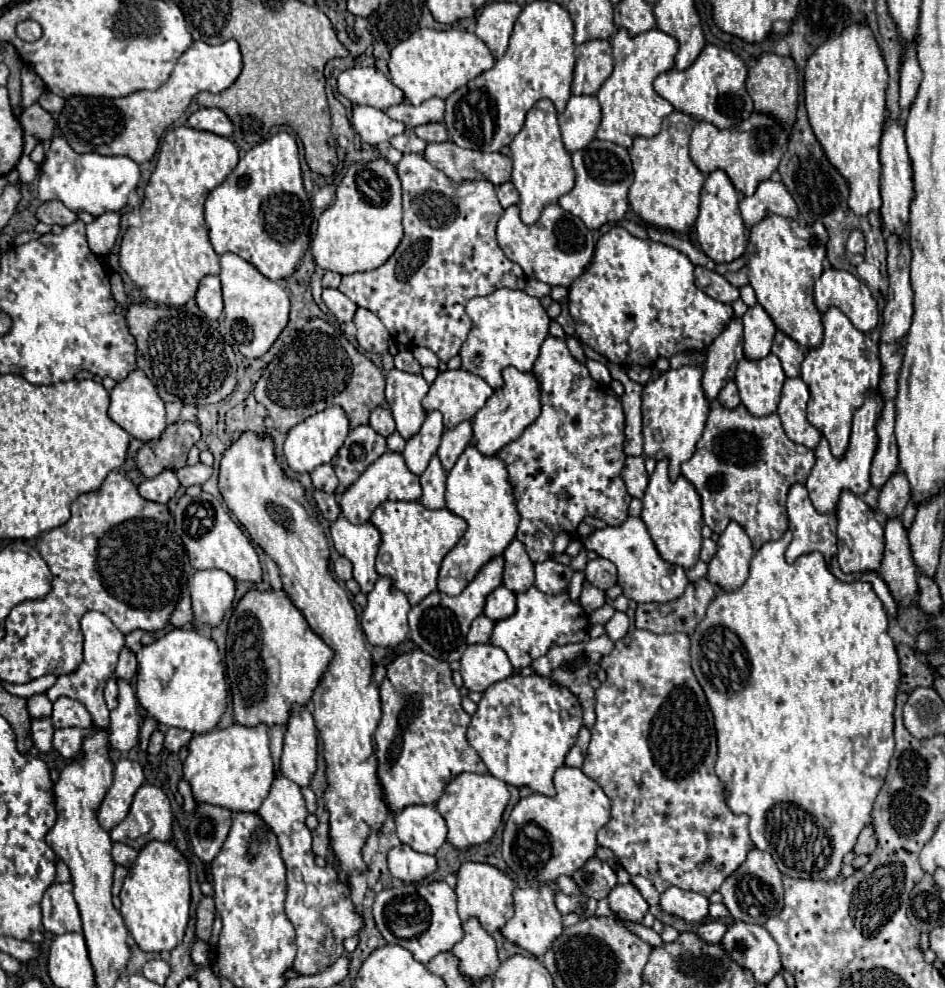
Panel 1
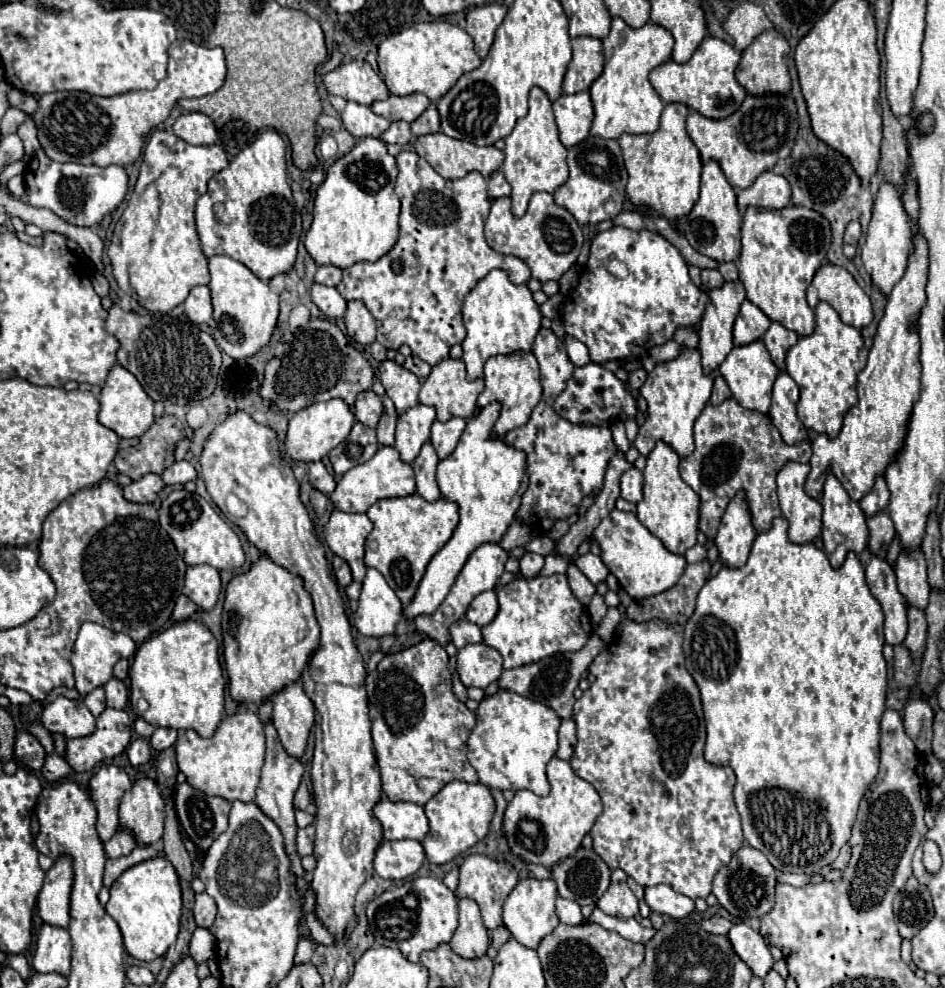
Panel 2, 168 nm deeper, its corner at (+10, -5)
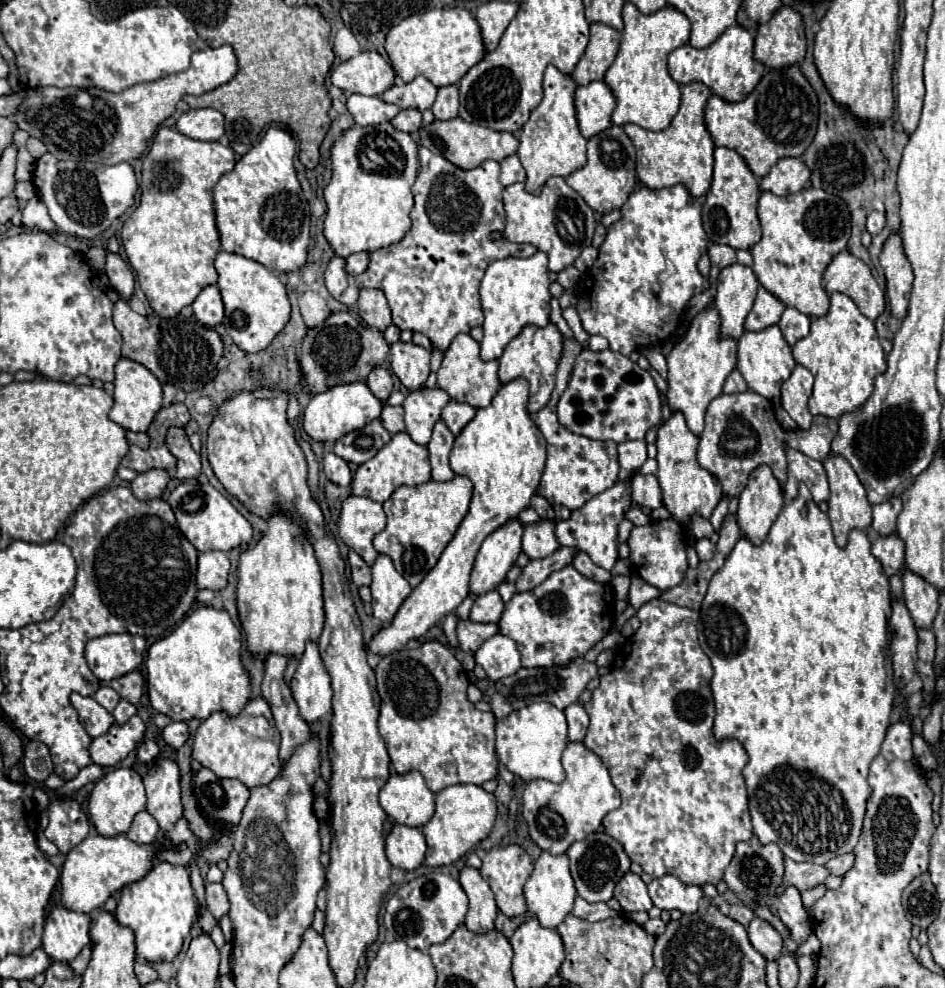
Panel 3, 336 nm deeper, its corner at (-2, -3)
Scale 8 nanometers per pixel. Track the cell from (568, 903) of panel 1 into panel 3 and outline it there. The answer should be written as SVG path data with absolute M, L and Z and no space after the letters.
M577 897L575 907L573 907L573 915L581 917L585 921L603 921L617 916L618 912L612 910L607 903L587 903L585 899Z

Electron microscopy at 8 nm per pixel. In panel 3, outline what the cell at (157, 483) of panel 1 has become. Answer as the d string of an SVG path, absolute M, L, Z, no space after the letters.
M149 469L145 473L139 473L131 481L131 491L137 499L149 501L149 499L161 497L167 483L169 483L169 475L165 469Z

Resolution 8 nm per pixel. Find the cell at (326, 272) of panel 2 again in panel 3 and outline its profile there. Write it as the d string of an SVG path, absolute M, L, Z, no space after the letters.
M355 253L345 259L345 271L355 277L367 269L367 263L369 263L369 253Z

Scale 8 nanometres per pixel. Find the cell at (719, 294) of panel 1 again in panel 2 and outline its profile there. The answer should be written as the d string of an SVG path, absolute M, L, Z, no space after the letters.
M703 269L701 279L703 279L705 289L713 289L713 287L723 285L723 277L721 277L721 273L717 269Z

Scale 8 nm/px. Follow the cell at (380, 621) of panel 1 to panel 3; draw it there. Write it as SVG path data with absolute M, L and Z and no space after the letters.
M379 555L373 569L373 617L381 623L389 625L397 615L403 601L411 595L409 583L403 579L401 573L395 571L393 561L387 555Z

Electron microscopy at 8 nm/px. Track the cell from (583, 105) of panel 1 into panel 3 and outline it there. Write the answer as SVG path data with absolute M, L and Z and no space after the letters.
M591 81L575 91L575 109L579 131L585 139L611 127L611 113L615 109L615 97L605 81Z

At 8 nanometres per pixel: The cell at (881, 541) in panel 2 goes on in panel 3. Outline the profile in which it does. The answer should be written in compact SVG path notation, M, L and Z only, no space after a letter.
M897 533L891 535L877 535L877 539L871 545L871 553L881 561L885 573L891 577L903 569L905 561L905 545L897 537Z

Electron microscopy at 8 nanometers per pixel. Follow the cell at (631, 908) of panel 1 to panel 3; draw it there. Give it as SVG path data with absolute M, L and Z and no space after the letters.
M625 873L623 879L615 887L615 899L621 905L623 913L635 913L635 911L649 911L653 907L651 897L647 893L647 885L641 881L635 873Z

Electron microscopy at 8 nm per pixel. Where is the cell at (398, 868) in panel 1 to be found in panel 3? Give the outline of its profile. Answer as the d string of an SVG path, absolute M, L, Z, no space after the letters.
M393 825L389 837L387 837L387 859L393 867L403 871L419 869L425 863L425 851L427 843L423 839L423 831L417 827L407 825Z

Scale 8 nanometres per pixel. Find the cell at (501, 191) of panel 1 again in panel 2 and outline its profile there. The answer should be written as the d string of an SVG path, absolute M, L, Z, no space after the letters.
M495 171L491 177L489 177L489 197L491 199L497 199L497 197L503 197L503 195L511 195L511 185L507 183L505 175L501 171Z

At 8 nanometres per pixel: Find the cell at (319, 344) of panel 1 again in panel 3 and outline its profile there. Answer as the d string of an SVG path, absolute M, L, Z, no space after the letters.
M331 313L323 325L319 327L313 327L307 331L307 337L301 345L301 355L299 355L299 365L301 365L301 371L303 371L303 383L307 387L307 391L311 395L317 395L317 393L323 393L335 385L343 385L343 383L365 383L367 381L367 375L377 367L377 365L383 365L385 359L389 355L389 345L385 343L383 339L383 333L379 331L373 331L369 327L363 327L359 325L349 313Z

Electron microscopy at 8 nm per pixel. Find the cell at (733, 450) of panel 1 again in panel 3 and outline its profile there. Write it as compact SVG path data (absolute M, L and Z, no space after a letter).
M745 391L737 395L719 395L715 397L709 407L707 407L707 417L705 417L705 431L699 437L699 449L697 449L697 463L713 475L721 487L723 487L723 497L729 501L733 497L739 497L741 491L747 485L747 477L755 467L769 465L773 469L775 479L779 483L785 483L785 473L787 473L787 457L785 449L793 447L807 457L817 457L817 461L823 461L831 451L831 441L837 433L837 419L829 417L813 417L813 425L807 431L795 429L787 431L779 425L775 419L771 401L765 397Z

